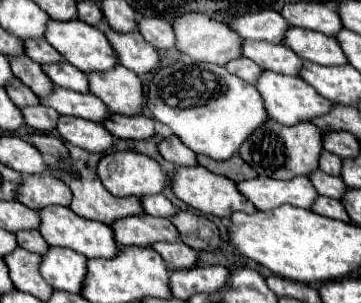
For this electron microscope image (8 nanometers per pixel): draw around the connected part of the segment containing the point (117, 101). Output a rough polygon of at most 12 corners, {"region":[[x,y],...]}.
{"region":[[122,65],[86,73],[88,89],[114,113],[140,113],[142,81]]}

